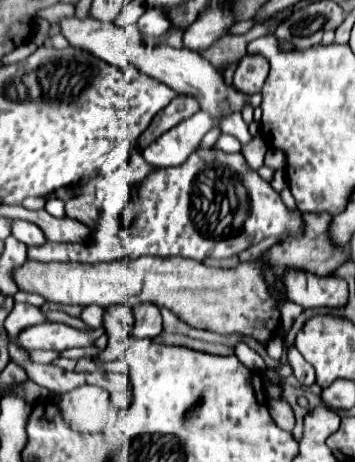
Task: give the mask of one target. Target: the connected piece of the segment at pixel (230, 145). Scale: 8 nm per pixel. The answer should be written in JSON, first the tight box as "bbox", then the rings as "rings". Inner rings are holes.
{"bbox":[214,135,240,153],"rings":[[[222,135],[222,137],[216,141],[214,147],[216,147],[216,149],[222,149],[222,151],[226,151],[226,153],[234,153],[234,151],[240,151],[240,141],[236,141],[236,137],[232,137],[232,135]]]}

